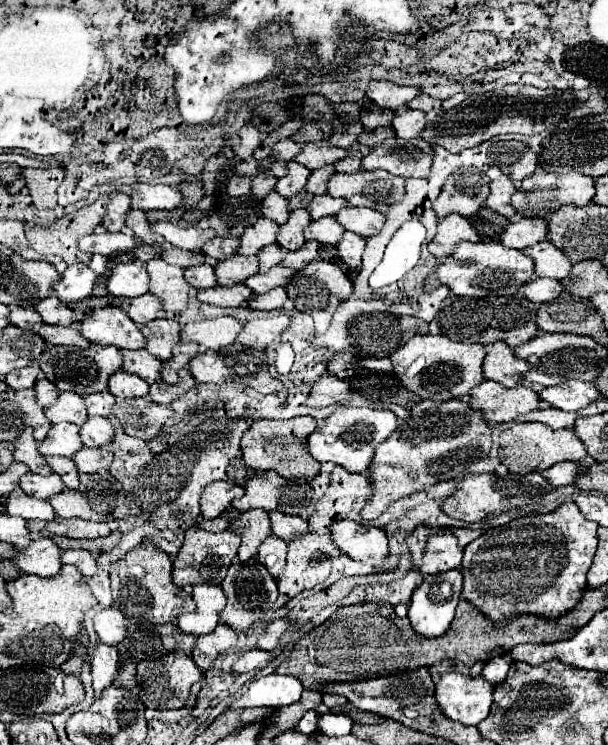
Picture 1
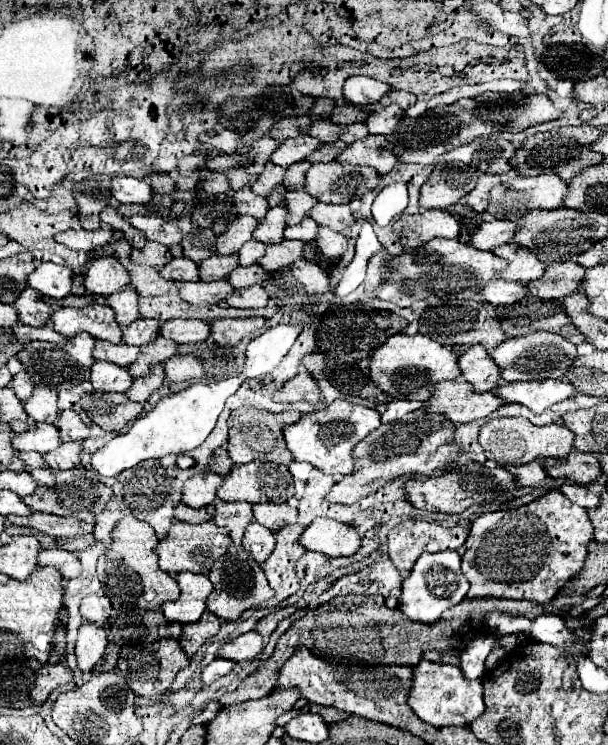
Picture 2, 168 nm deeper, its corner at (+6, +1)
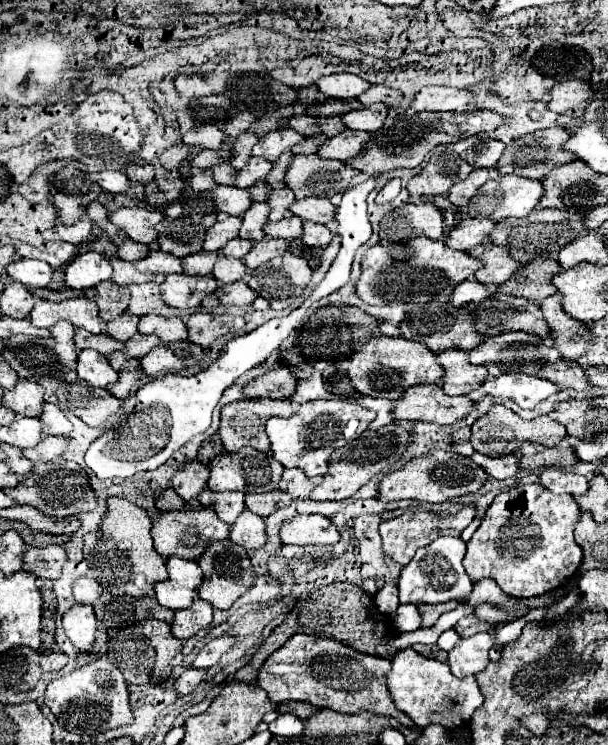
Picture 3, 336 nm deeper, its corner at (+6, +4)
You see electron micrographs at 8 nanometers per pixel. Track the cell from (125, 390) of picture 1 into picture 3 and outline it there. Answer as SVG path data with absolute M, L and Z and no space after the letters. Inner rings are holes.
M84 349L78 353L78 377L94 387L108 387L112 383L116 383L118 373L112 369L112 365L108 363L108 357L92 351L92 349Z

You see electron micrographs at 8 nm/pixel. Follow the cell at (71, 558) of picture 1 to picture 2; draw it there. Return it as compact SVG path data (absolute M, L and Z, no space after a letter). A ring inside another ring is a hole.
M40 550L38 566L52 566L52 568L60 570L60 574L64 578L76 578L82 568L76 554L72 554L68 550Z

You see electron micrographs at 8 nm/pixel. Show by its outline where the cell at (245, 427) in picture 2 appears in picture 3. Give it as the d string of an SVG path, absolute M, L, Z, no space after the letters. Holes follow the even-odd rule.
M242 399L222 407L220 437L226 451L238 451L242 447L256 447L258 451L268 453L270 443L264 431L264 423L270 417L288 417L292 415L290 401L274 399Z

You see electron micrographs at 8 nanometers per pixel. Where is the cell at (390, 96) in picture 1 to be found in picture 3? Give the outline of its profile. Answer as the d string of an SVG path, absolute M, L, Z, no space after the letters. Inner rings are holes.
M336 73L336 75L328 75L328 77L318 79L316 87L326 97L332 97L332 99L358 99L358 95L368 91L370 83L360 79L358 75Z

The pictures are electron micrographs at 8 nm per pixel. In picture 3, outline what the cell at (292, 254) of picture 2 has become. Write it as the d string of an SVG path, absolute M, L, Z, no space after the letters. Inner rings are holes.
M266 237L266 239L254 243L254 249L250 251L250 255L244 257L244 263L246 263L248 269L256 269L266 261L270 261L270 259L274 259L278 255L284 255L286 249L288 249L288 241Z

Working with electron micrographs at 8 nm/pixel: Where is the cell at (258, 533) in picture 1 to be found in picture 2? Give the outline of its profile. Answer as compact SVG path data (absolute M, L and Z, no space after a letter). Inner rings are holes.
M216 500L214 508L216 508L216 514L214 514L212 522L216 526L226 526L230 530L232 542L236 546L240 546L242 534L244 534L244 526L248 526L248 522L254 520L252 504L248 504L248 502L224 502L224 500Z

